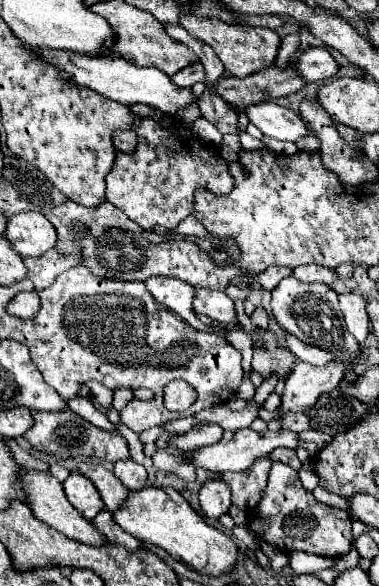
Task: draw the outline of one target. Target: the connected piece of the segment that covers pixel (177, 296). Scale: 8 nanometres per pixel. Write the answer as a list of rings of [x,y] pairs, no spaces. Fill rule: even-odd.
[[[149,278],[145,280],[147,288],[151,290],[151,294],[155,296],[157,302],[161,302],[163,306],[167,306],[169,310],[173,310],[175,314],[179,314],[183,320],[187,320],[193,328],[199,331],[215,332],[223,334],[224,331],[216,331],[206,327],[193,312],[193,296],[195,296],[195,288],[179,278]]]

